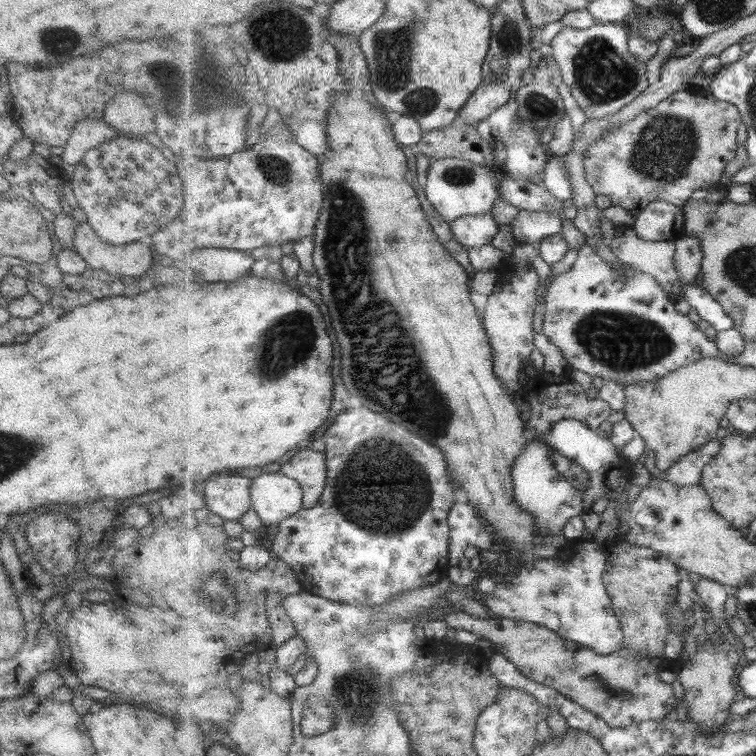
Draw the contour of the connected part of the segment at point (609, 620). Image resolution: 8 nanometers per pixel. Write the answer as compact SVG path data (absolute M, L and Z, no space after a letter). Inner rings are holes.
M577 540L569 542L565 549L553 558L531 559L519 572L512 577L506 575L506 580L497 579L497 589L493 593L478 594L480 601L495 613L496 617L509 620L527 620L558 632L561 636L593 649L596 653L610 655L624 648L623 630L619 617L614 611L611 596L607 592L604 580L607 556L602 544L594 540Z

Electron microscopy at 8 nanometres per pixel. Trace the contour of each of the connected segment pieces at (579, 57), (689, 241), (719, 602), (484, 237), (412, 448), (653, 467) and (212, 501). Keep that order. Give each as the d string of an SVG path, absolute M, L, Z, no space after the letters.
M596 22L587 30L565 27L551 39L551 55L587 120L617 114L649 88L647 60L640 61L631 54L632 35L622 27L623 24L603 22Z
M685 236L676 242L676 268L683 284L695 282L697 275L702 273L704 253L702 241L694 236Z
M702 578L697 582L696 590L698 592L698 599L703 602L711 611L711 614L731 626L727 614L725 614L725 607L729 596L733 593L734 588L721 584L715 580Z
M490 212L467 215L451 221L450 224L457 241L469 250L491 244L499 233L499 224Z
M351 408L351 410L346 410L345 414L341 414L337 418L335 424L329 426L327 432L325 432L324 442L328 466L328 481L319 504L315 508L303 508L294 516L279 524L279 530L268 545L275 558L285 561L295 570L297 577L301 579L303 590L329 600L351 604L356 607L373 607L377 604L387 604L391 598L395 598L395 596L399 596L403 592L417 590L419 587L429 586L429 584L435 584L435 582L447 578L450 569L450 510L458 498L457 494L455 494L455 487L453 487L453 478L449 478L449 474L447 474L449 462L447 462L443 450L439 446L435 446L435 444L425 442L425 438L415 436L407 428L387 420L385 416L381 416L381 414L377 414L377 412L369 410L369 408L355 408L355 410Z
M712 440L681 458L666 471L656 465L656 451L648 449L643 465L653 479L667 480L679 485L701 485L704 468L719 454L722 447L721 440Z
M213 476L197 493L215 518L240 522L252 509L252 476Z

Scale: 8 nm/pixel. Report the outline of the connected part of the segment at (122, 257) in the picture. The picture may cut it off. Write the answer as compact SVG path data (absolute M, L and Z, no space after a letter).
M86 222L79 223L73 232L72 250L77 252L86 266L93 270L103 270L109 274L117 274L125 281L135 281L155 268L156 256L147 240L140 240L121 245L107 244L100 240Z

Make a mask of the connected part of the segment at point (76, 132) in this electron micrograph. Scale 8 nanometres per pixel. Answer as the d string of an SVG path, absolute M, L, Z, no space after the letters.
M102 118L83 119L79 123L73 123L69 138L62 146L61 158L63 158L64 164L75 166L87 149L97 148L99 144L107 142L117 135L115 127L111 127Z

